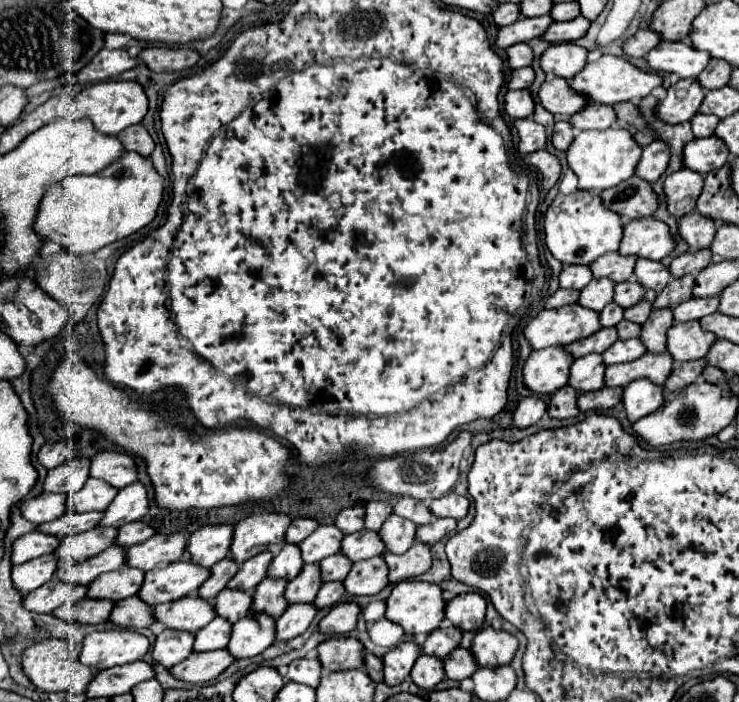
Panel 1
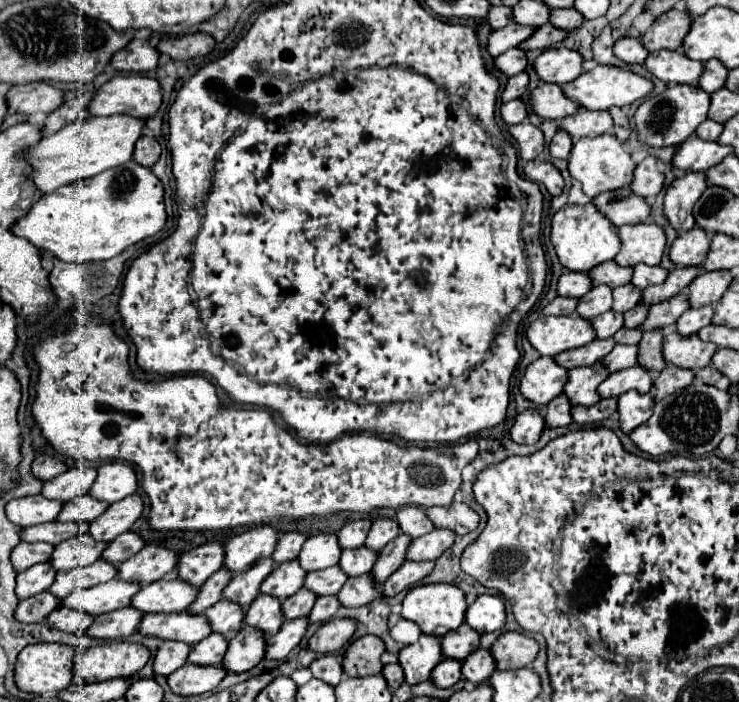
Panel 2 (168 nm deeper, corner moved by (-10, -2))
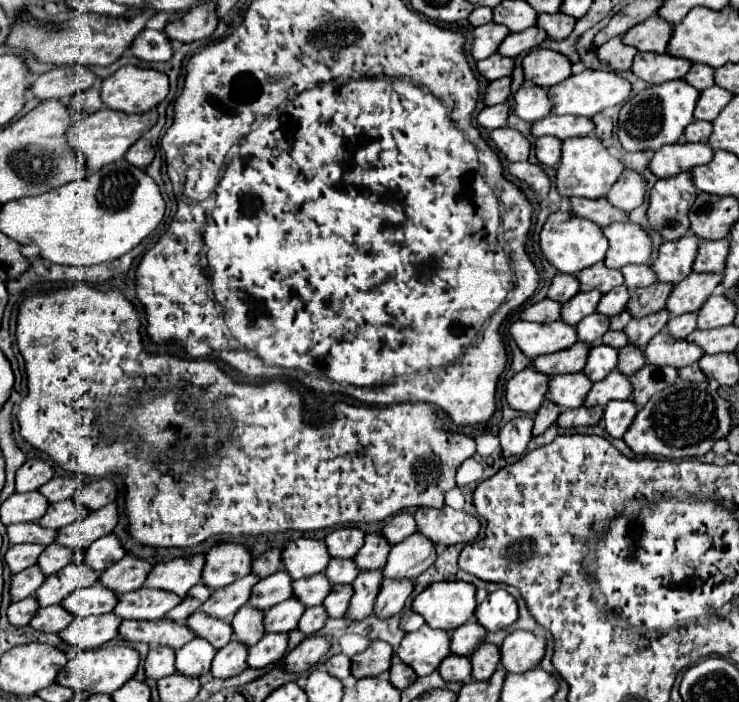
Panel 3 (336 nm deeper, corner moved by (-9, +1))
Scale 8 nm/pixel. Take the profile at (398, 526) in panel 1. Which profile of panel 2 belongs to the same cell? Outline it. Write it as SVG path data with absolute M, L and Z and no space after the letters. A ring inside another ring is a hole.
M397 535L393 539L393 543L387 543L387 547L379 553L373 569L371 569L371 575L377 583L383 583L395 569L401 567L401 563L405 561L405 555L407 555L407 549L411 545L411 537L409 535Z

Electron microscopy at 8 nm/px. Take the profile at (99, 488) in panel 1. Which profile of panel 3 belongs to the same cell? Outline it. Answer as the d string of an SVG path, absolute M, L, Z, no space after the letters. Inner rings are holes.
M70 498L70 500L64 500L64 502L50 504L48 510L46 510L46 514L38 520L38 524L44 526L44 528L56 528L58 530L58 528L64 528L64 526L76 522L80 516L86 516L86 514L88 514L88 510L84 512Z

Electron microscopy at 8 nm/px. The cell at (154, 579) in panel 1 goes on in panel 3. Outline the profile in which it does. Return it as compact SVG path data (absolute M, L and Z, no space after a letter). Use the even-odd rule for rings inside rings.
M140 588L126 592L126 596L118 596L118 604L112 612L122 620L160 620L180 602L182 598L174 596L172 592Z

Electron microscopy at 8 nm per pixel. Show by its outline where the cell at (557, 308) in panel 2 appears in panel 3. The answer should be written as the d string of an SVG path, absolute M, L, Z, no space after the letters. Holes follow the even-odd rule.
M544 298L542 302L528 306L520 314L520 318L528 320L528 322L554 322L554 320L560 320L560 308L562 308L562 304L558 304L550 298Z

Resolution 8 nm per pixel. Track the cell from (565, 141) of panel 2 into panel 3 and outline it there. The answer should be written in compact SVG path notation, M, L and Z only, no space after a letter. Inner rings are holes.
M542 136L536 140L536 158L540 164L544 166L556 166L560 160L560 150L562 150L562 142L554 140L550 136Z

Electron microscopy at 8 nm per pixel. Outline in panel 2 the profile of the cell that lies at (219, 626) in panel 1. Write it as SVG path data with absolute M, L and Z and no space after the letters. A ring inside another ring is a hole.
M211 633L207 639L193 645L193 651L189 655L189 663L195 665L221 665L223 655L227 651L227 639L223 639L221 633Z

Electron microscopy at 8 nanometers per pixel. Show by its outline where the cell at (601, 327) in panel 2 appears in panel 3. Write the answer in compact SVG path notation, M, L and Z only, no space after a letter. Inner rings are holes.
M594 312L594 314L586 316L582 322L578 322L578 326L576 326L578 340L584 344L594 344L608 332L608 326L610 326L610 318Z

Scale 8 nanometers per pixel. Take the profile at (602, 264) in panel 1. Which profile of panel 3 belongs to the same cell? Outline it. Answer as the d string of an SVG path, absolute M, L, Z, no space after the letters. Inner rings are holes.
M602 262L582 270L576 274L578 282L580 282L580 290L582 292L590 292L590 290L600 290L602 294L604 292L610 292L612 288L624 284L622 280L622 272L620 270L608 270Z

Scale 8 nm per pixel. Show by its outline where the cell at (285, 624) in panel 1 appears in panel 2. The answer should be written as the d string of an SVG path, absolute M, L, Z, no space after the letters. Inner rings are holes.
M289 619L281 625L279 633L267 637L267 659L285 659L289 651L301 643L305 631L309 627L309 619Z

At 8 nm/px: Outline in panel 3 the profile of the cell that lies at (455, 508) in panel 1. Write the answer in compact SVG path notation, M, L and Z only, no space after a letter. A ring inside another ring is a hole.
M444 506L440 510L418 508L414 512L416 530L430 538L434 546L454 546L454 544L468 544L476 540L480 522L466 514L464 510L454 510Z

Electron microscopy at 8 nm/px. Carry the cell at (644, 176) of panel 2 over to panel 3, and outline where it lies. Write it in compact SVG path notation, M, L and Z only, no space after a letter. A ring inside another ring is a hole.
M624 170L622 176L616 180L616 184L610 188L610 192L606 194L606 200L622 210L622 212L630 212L634 208L638 208L644 200L644 194L646 194L646 182L640 174L636 172L630 172L630 170Z

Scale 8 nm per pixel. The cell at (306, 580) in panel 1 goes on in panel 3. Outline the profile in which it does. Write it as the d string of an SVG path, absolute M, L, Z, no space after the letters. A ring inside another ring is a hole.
M286 600L284 604L278 604L264 612L264 630L266 634L286 634L298 628L298 620L304 614L306 608L298 604L298 600Z

